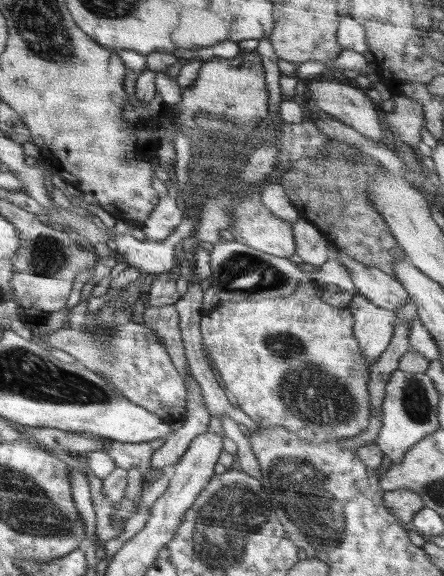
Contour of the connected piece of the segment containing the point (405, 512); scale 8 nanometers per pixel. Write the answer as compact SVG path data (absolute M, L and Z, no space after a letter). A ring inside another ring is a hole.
M396 489L383 494L383 505L397 521L409 527L414 515L424 508L423 500L410 489Z

